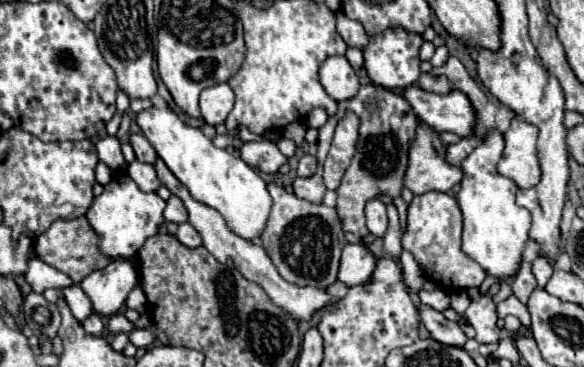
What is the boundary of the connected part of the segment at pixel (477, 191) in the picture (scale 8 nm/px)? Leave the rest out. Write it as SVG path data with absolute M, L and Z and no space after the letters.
M490 129L482 143L462 161L462 189L456 195L458 205L464 215L464 233L462 233L462 251L484 267L492 277L514 275L520 265L522 249L528 241L530 213L524 207L516 205L516 183L496 171L496 165L504 151L504 137L498 129Z

